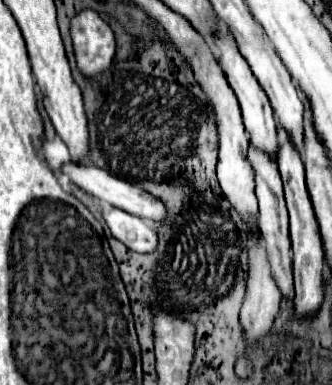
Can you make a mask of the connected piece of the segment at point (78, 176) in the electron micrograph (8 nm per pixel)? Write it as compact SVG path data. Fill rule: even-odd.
M67 162L67 164L61 166L61 172L67 174L73 184L77 184L79 188L83 188L87 194L99 198L101 202L107 202L107 204L111 204L111 206L115 206L115 208L121 208L121 210L125 210L125 212L129 212L129 214L135 214L135 216L139 216L139 218L145 218L145 220L149 220L149 222L163 222L163 220L167 218L167 208L163 206L161 200L157 200L155 196L147 194L145 190L141 190L141 188L137 188L137 186L133 186L133 184L121 180L121 178L115 178L115 176L107 174L105 170L101 170L101 168L97 168L97 166Z

